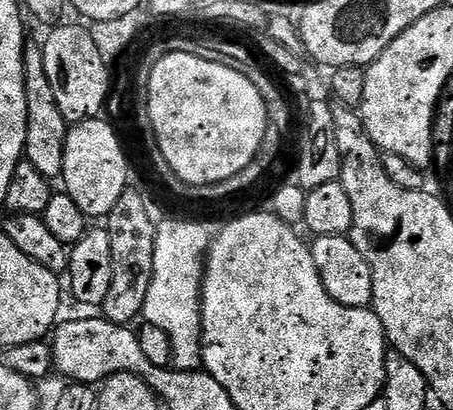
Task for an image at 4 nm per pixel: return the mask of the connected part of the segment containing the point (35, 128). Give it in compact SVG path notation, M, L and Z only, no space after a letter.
M28 41L23 49L25 64L25 100L26 100L26 148L24 157L42 175L49 180L58 179L63 173L64 144L67 139L69 123L57 106L53 88L45 73L45 62L42 45Z

